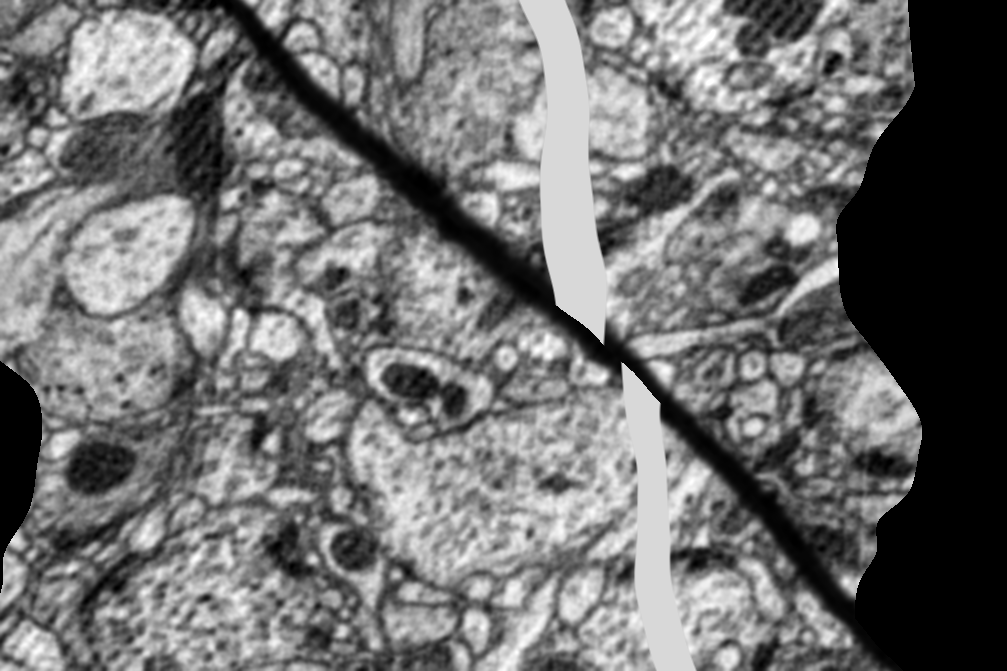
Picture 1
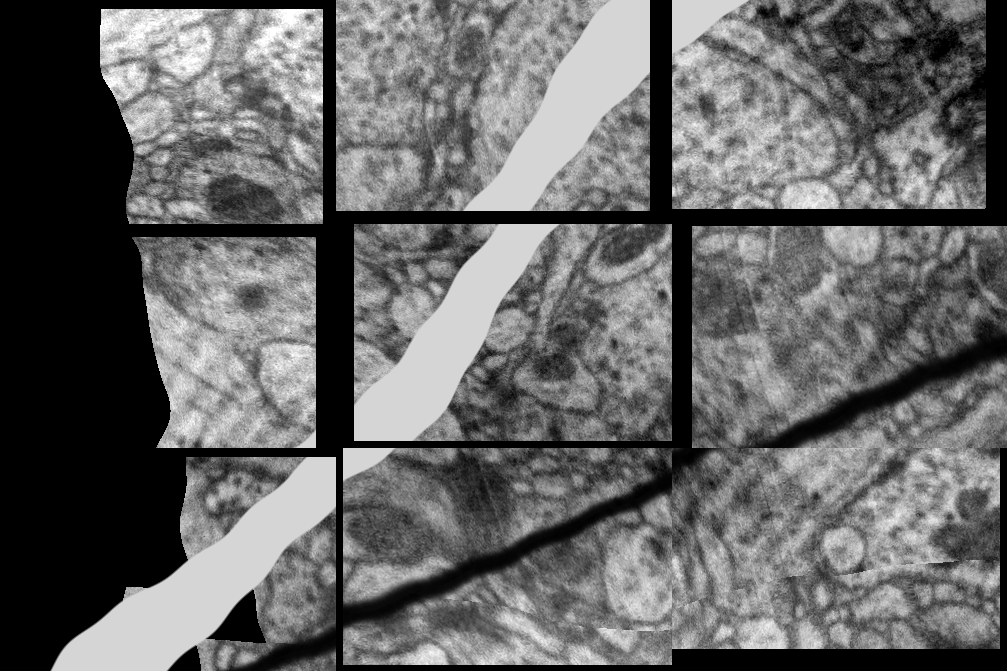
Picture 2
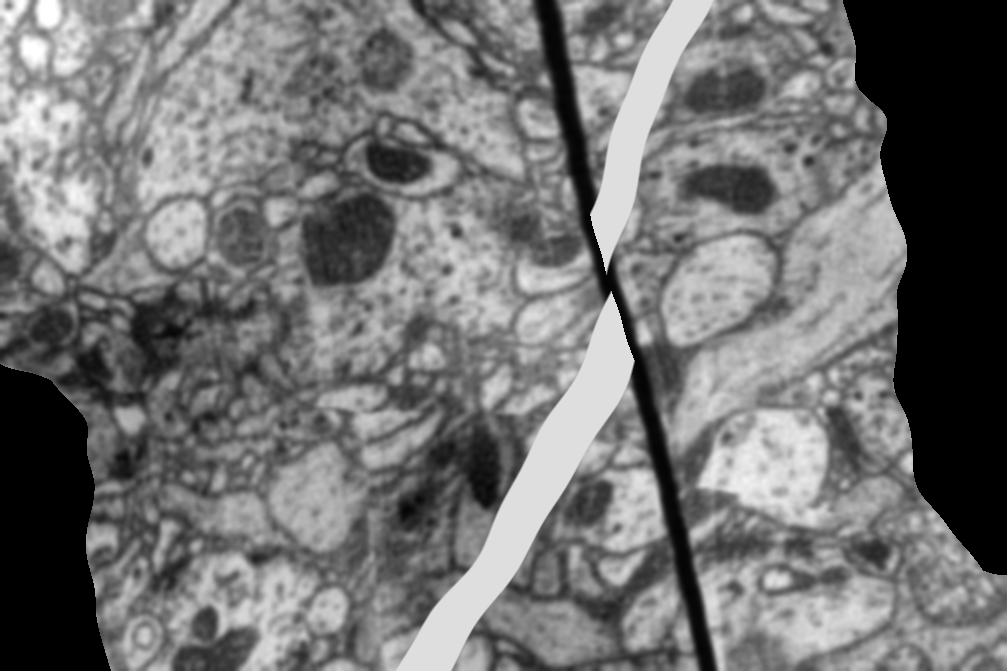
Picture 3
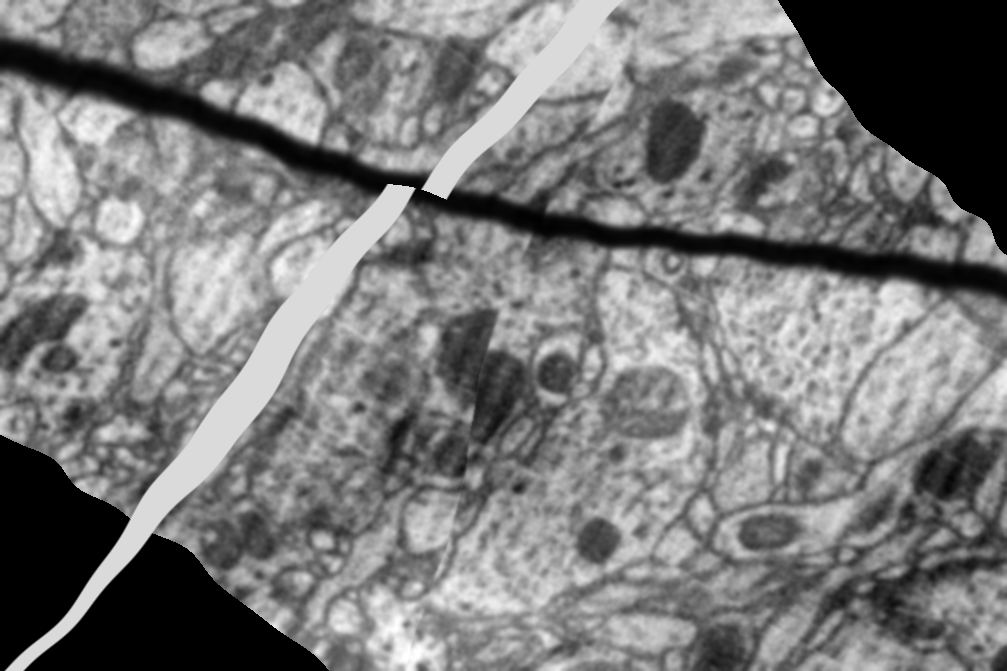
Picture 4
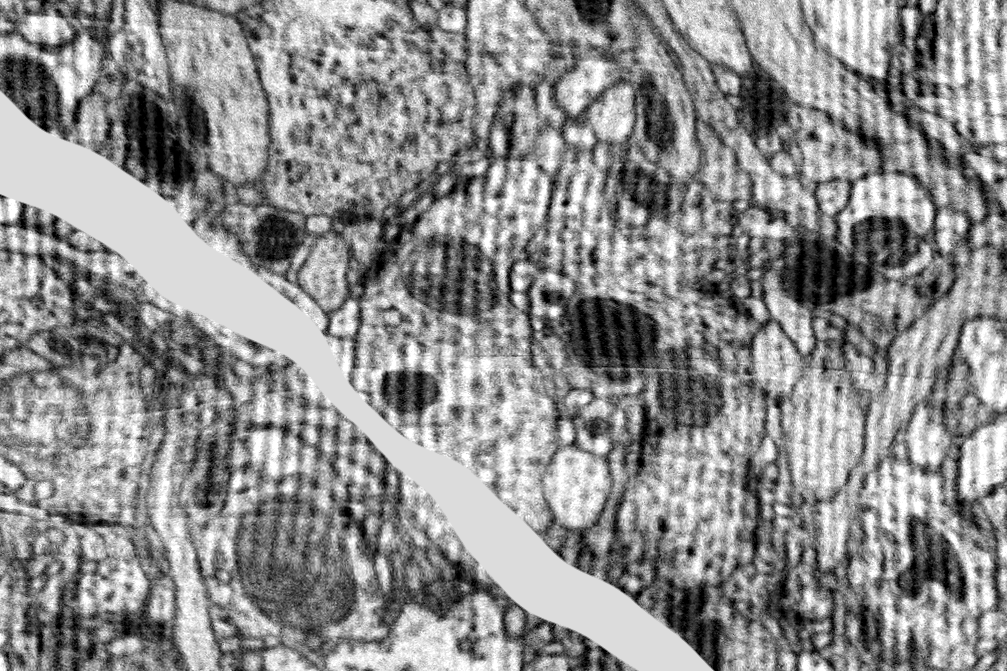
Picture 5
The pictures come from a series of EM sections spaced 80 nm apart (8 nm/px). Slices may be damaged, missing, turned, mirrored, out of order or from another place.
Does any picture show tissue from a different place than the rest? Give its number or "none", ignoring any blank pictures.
none

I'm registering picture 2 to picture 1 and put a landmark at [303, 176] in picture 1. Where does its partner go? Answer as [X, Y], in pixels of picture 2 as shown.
[554, 470]

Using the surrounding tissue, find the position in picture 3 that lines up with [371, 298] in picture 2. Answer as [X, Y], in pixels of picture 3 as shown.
[661, 198]

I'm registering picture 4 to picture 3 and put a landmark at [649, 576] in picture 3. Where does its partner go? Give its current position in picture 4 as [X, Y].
[223, 60]

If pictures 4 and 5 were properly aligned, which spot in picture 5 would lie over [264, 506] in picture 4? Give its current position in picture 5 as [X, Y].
[705, 573]

